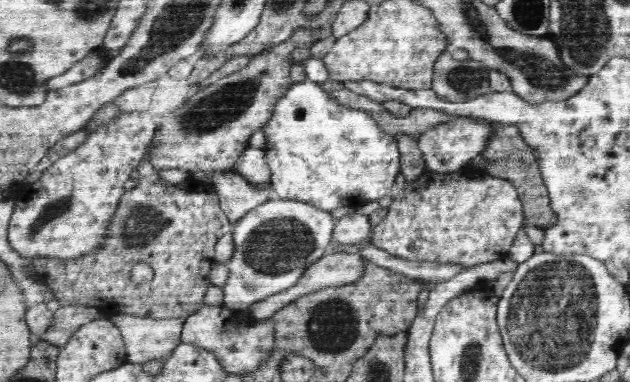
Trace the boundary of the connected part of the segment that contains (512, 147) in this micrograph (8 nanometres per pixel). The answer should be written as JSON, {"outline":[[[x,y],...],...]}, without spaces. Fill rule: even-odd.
{"outline":[[[494,123],[493,133],[486,147],[479,155],[487,160],[484,172],[496,178],[510,181],[517,190],[517,195],[523,204],[525,223],[541,229],[552,226],[557,221],[557,214],[549,207],[549,196],[545,187],[539,166],[537,165],[537,150],[522,141],[519,128],[506,123]]]}

